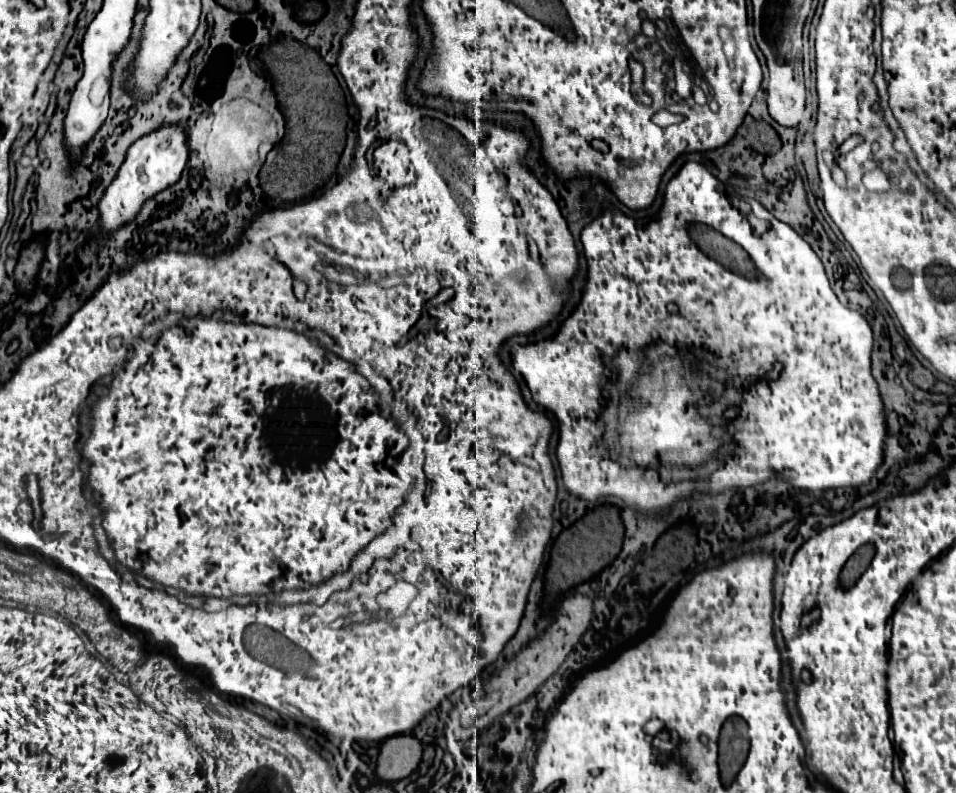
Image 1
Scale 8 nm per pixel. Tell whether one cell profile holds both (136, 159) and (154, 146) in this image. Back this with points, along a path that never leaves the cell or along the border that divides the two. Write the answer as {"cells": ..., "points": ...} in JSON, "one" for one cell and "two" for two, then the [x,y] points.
{"cells":"one","points":[[144,152]]}

